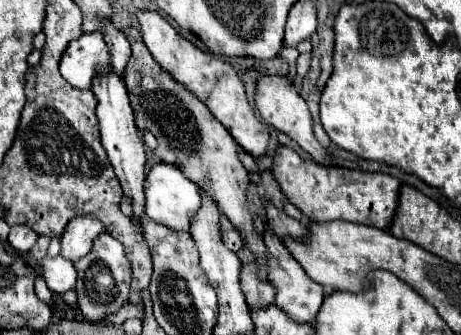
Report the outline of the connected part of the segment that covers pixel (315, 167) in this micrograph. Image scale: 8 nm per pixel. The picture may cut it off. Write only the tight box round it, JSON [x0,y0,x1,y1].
[272,145,400,229]

